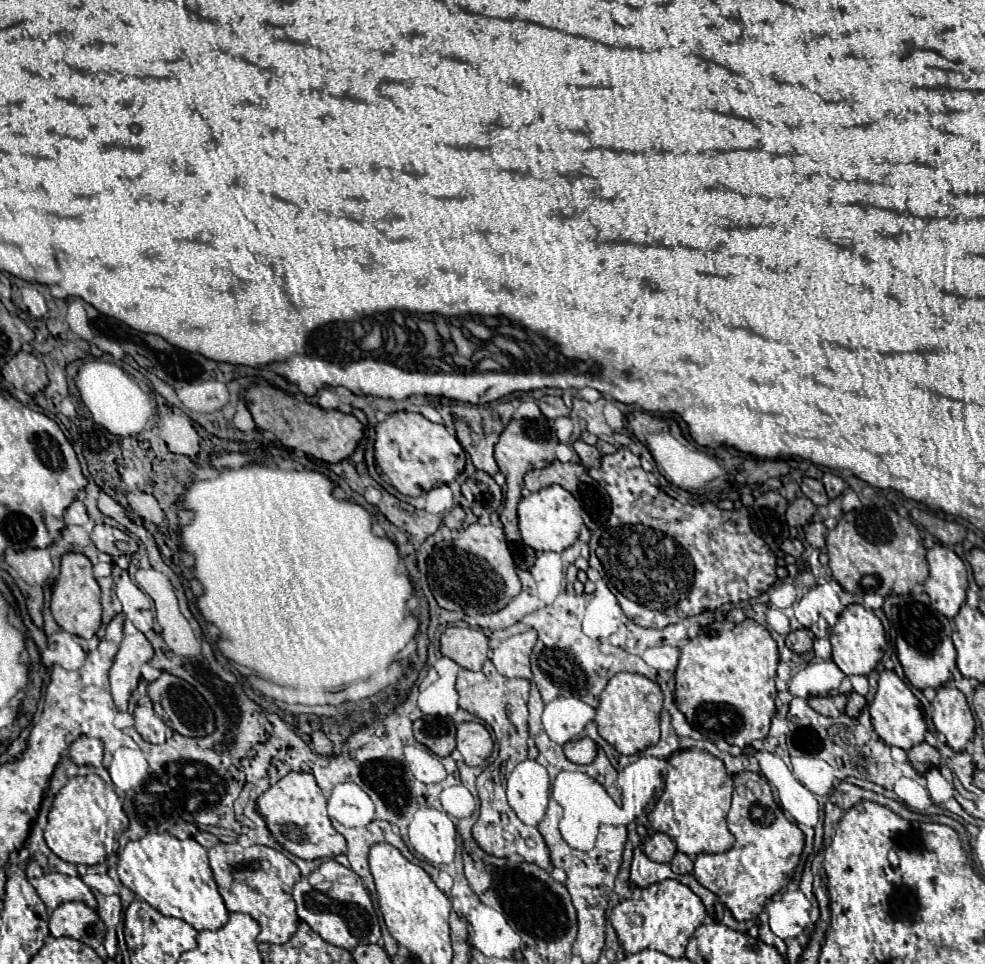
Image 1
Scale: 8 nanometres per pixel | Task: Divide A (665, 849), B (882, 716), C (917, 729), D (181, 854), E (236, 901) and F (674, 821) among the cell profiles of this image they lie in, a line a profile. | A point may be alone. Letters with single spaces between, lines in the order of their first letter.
A
B C
D
E
F

